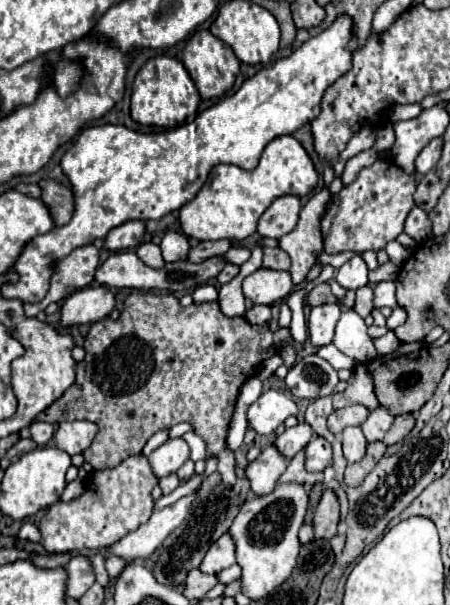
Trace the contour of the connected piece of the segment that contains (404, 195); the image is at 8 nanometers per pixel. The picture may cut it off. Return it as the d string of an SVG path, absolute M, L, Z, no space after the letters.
M391 158L377 160L373 166L363 168L357 180L345 186L331 206L331 210L321 220L323 250L327 254L339 254L345 250L365 252L365 250L383 250L387 242L395 240L403 232L403 222L413 202L415 178L403 174Z

